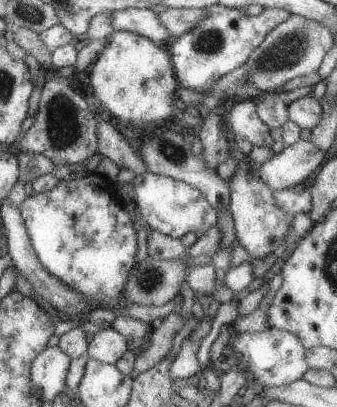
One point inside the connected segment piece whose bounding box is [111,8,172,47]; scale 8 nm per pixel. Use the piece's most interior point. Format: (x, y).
(144, 22)

